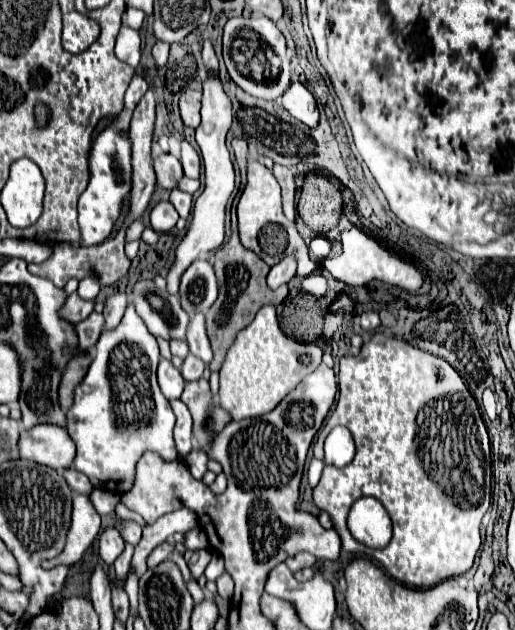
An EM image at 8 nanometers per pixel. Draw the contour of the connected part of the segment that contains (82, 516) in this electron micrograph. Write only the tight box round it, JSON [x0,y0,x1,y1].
[42,494,100,568]

